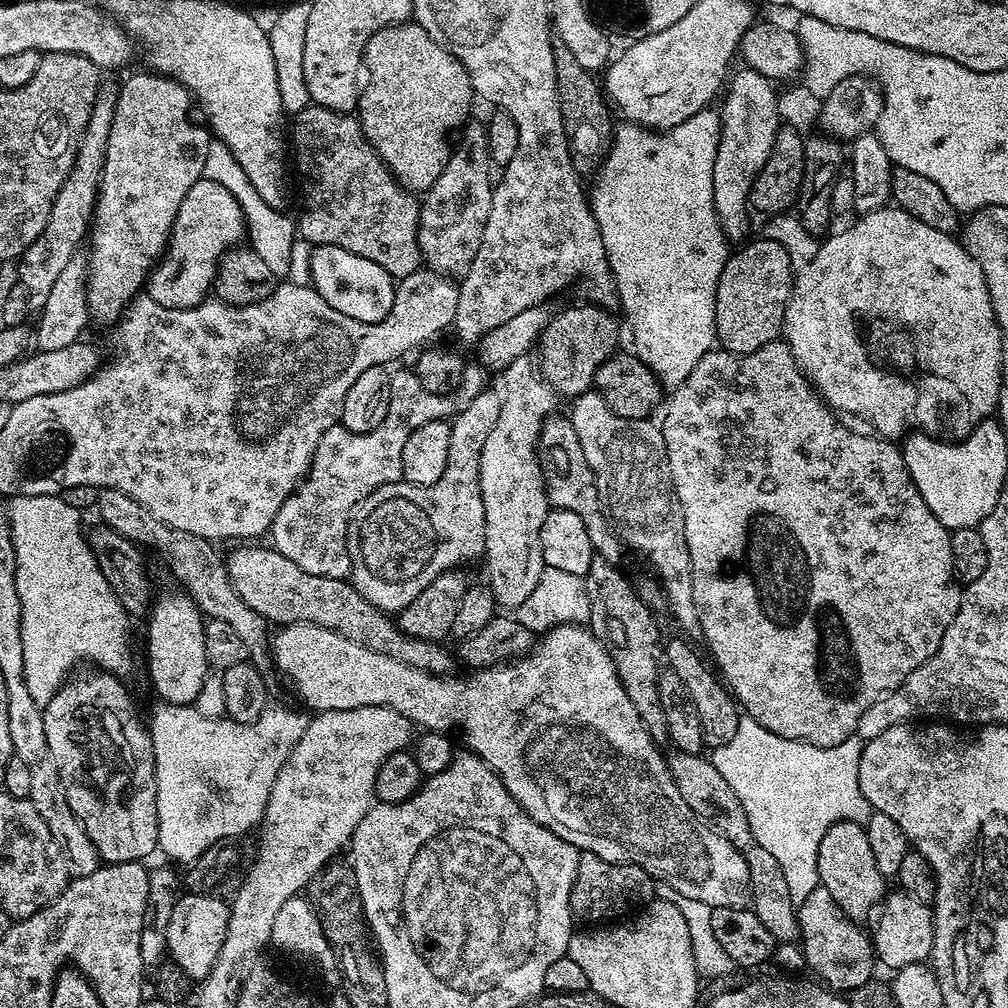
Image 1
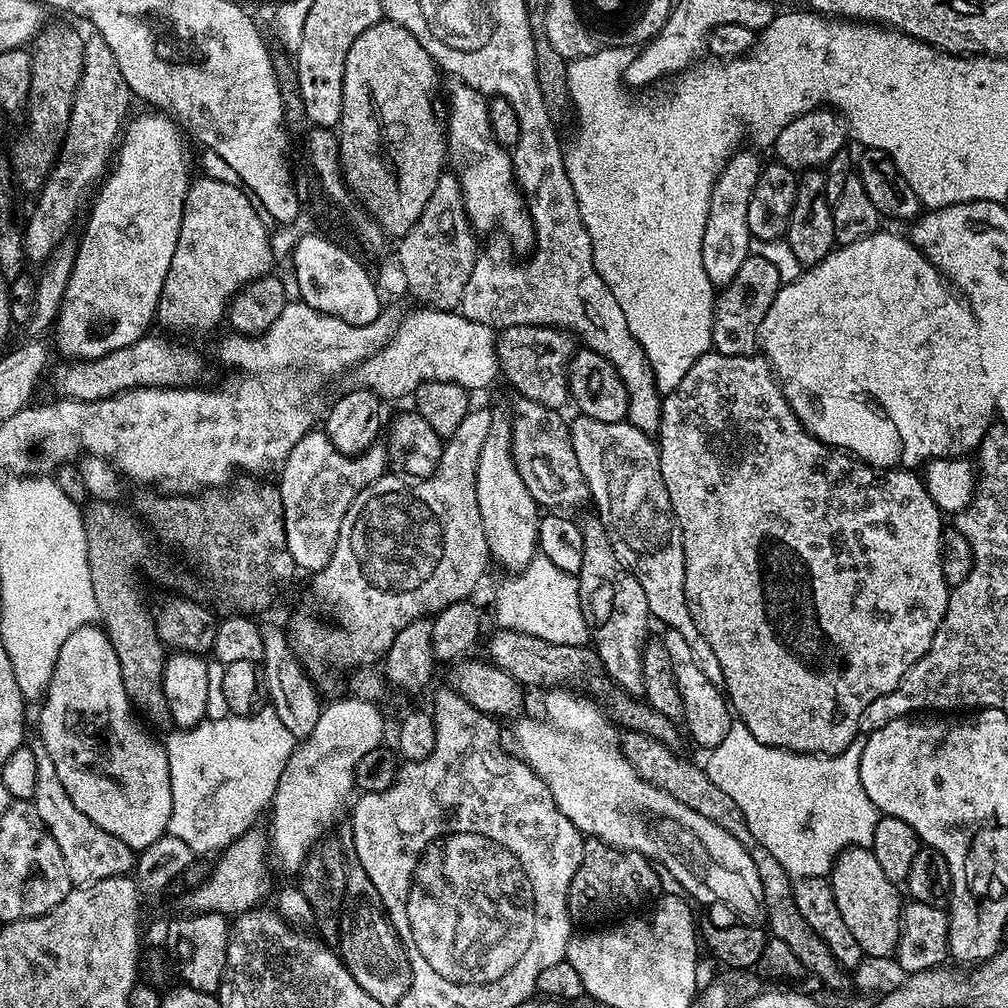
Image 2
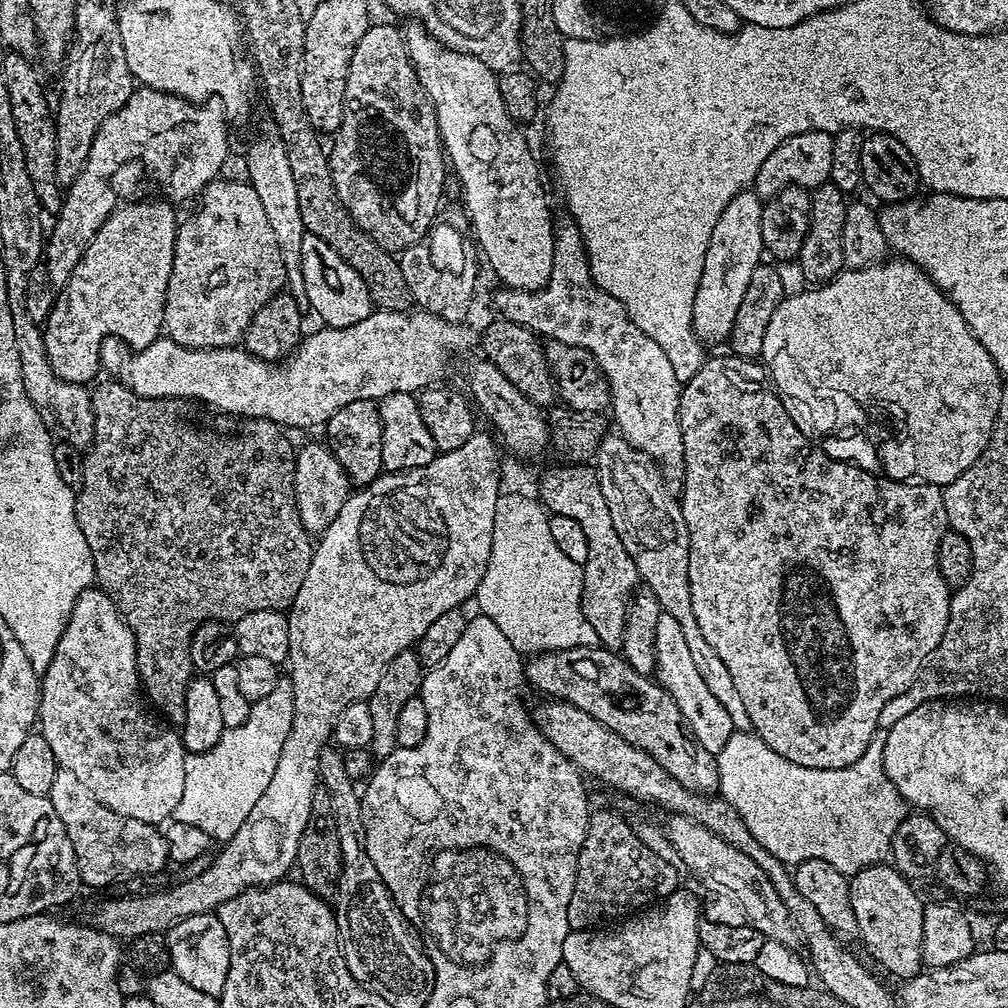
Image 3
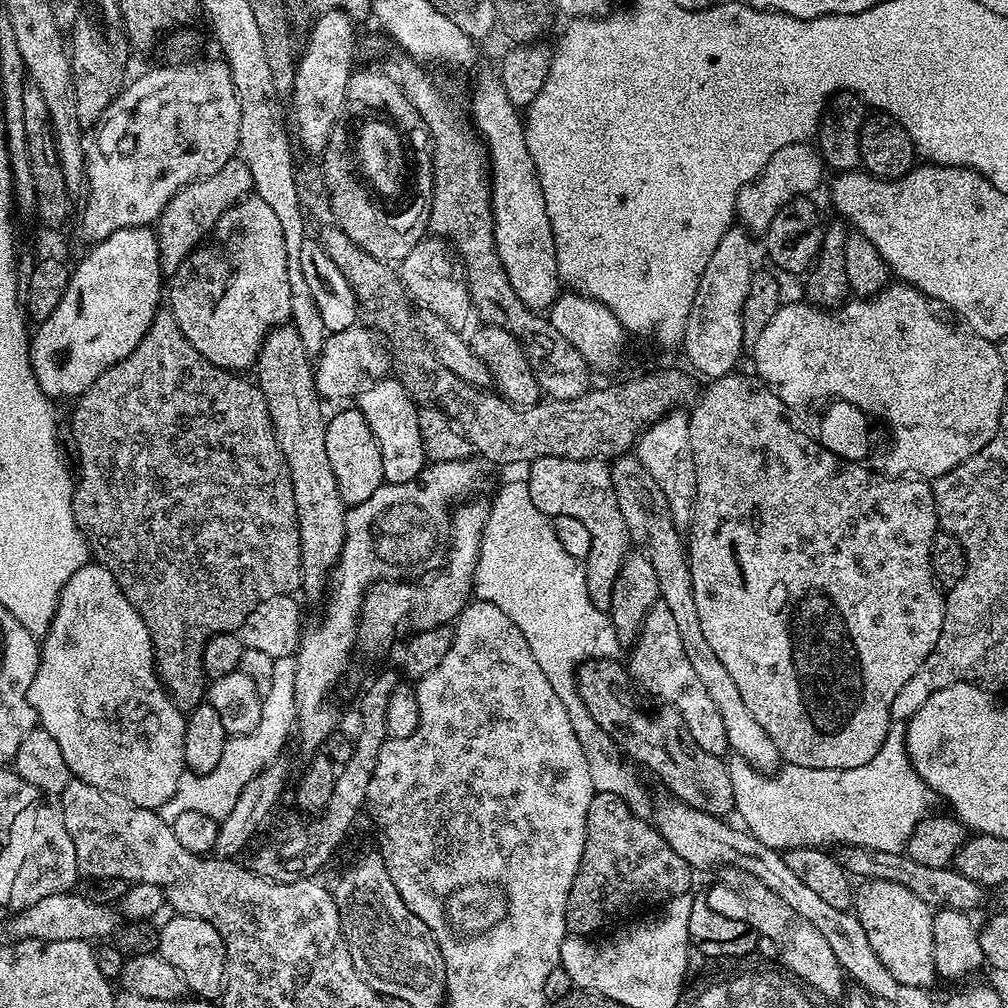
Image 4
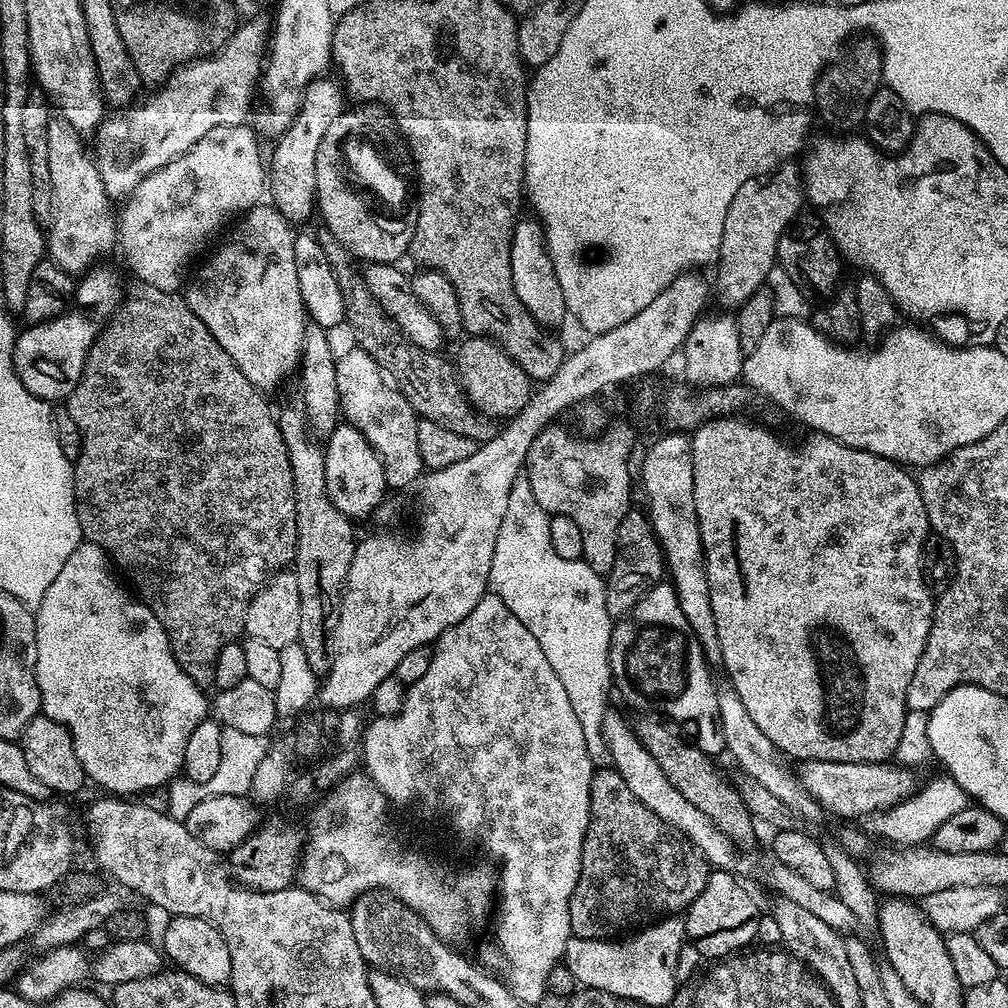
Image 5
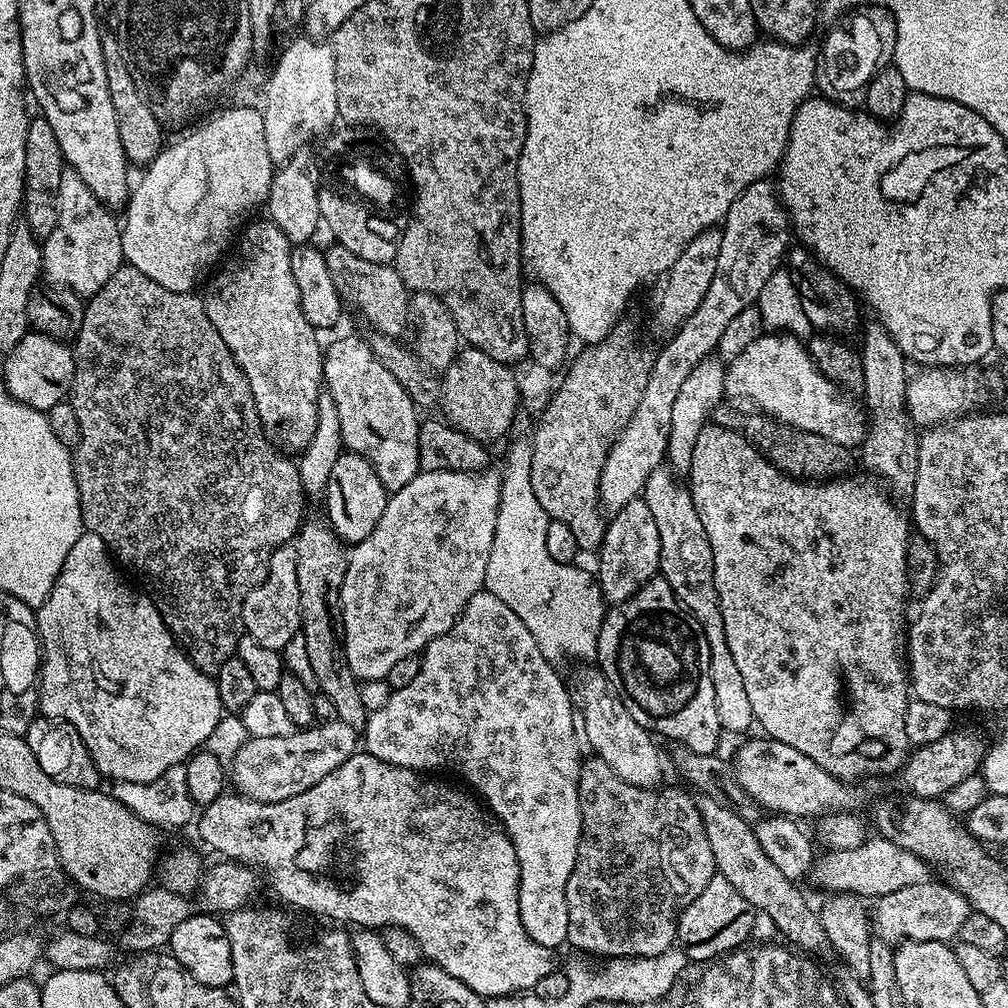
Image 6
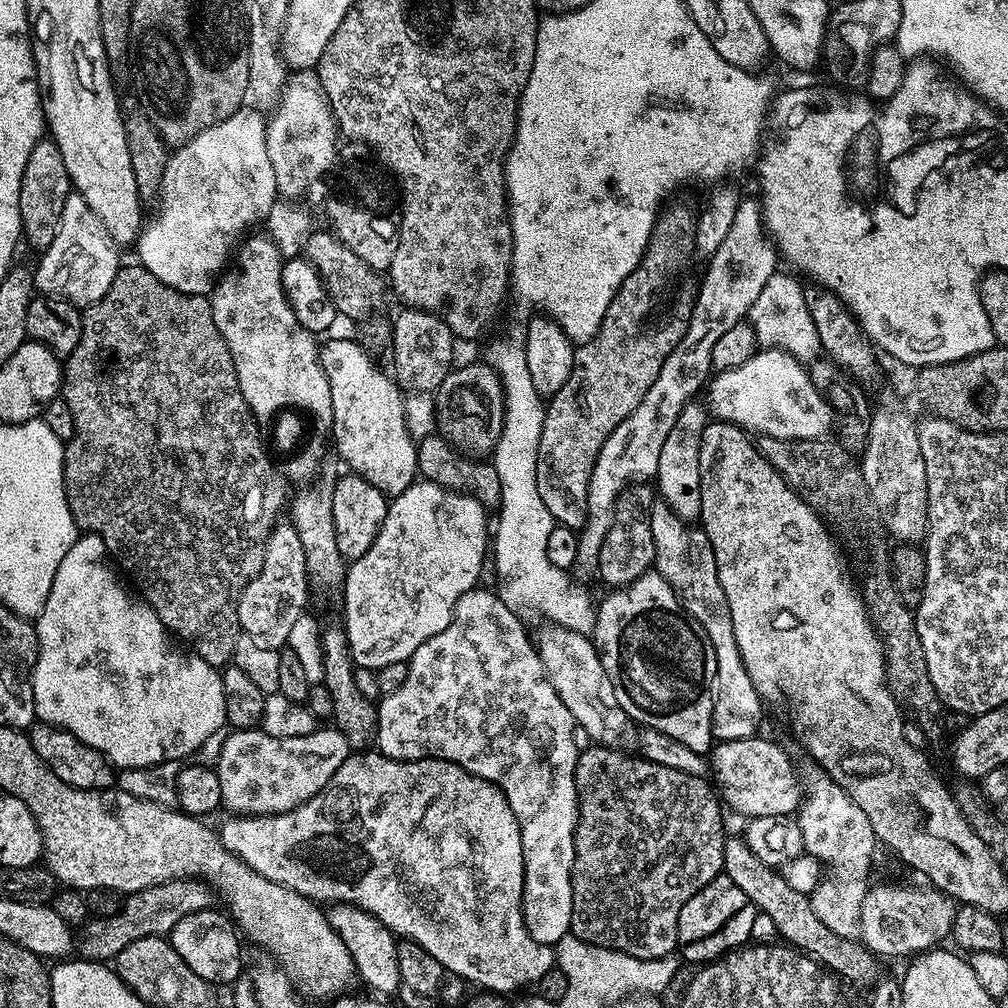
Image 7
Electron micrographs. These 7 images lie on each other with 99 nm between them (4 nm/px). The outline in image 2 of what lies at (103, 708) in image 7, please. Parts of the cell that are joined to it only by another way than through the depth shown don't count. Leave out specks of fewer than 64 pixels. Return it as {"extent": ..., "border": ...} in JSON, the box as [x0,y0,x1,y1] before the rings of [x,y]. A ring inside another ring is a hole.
{"extent":[39,624,172,850],"border":[[[87,624],[62,642],[54,674],[39,708],[39,743],[50,754],[70,802],[74,802],[86,818],[134,850],[142,850],[158,842],[158,838],[168,831],[172,809],[168,751],[159,739],[156,741],[151,736],[153,733],[141,723],[129,702],[118,654],[103,627]]]}

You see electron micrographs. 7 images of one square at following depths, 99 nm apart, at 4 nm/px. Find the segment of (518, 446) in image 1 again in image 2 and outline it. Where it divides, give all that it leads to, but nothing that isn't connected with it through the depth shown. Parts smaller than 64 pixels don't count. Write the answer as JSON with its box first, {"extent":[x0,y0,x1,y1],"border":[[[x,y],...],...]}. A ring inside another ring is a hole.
{"extent":[476,407,541,574],"border":[[[507,407],[491,409],[490,430],[486,430],[486,443],[482,454],[478,454],[476,471],[476,493],[478,514],[482,514],[482,530],[486,534],[488,555],[505,568],[505,573],[519,574],[537,555],[538,530],[541,509],[530,494],[526,482],[518,474],[512,460],[512,421]]]}

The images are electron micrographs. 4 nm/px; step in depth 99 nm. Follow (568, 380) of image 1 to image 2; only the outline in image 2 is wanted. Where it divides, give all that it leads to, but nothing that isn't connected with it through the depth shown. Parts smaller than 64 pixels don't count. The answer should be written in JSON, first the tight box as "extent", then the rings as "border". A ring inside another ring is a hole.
{"extent":[496,325,574,409],"border":[[[507,325],[496,337],[500,376],[512,383],[513,393],[530,398],[530,402],[538,402],[547,408],[563,409],[563,404],[567,405],[570,400],[568,366],[574,355],[572,340],[569,333],[550,326]]]}

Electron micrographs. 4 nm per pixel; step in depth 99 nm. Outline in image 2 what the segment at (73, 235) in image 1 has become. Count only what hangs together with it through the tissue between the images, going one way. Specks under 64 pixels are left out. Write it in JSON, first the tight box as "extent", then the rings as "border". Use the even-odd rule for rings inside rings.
{"extent":[22,34,134,263],"border":[[[98,34],[89,35],[84,41],[82,78],[72,99],[66,138],[60,147],[60,155],[37,193],[36,206],[22,232],[24,254],[31,263],[45,263],[49,254],[71,233],[69,230],[80,208],[84,202],[87,203],[98,181],[110,167],[118,137],[129,119],[128,107],[131,104],[134,104],[132,91],[126,86],[126,78],[122,78],[122,70],[118,70],[118,61],[110,46],[106,46]]]}

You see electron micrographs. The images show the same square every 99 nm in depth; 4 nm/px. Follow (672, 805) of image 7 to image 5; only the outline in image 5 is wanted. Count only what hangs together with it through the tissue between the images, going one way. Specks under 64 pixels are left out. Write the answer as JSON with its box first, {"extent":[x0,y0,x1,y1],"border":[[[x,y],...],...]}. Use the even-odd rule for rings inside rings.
{"extent":[568,766,705,940],"border":[[[611,766],[597,767],[592,773],[590,814],[580,877],[568,900],[572,936],[611,940],[657,918],[683,913],[698,898],[704,889],[705,869],[688,864],[687,854],[672,841],[668,825],[630,794]]]}

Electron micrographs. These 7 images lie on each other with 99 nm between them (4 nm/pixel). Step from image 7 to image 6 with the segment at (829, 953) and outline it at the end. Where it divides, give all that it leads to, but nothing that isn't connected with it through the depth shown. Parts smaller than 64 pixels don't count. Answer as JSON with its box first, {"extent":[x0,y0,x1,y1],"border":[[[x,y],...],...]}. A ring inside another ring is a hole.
{"extent":[698,795,828,954],"border":[[[701,795],[698,803],[710,850],[714,850],[718,875],[726,878],[726,882],[730,882],[730,886],[734,886],[734,890],[738,890],[738,894],[742,894],[742,898],[746,898],[757,912],[767,914],[774,921],[777,933],[789,940],[785,940],[789,945],[808,954],[816,954],[812,952],[825,947],[828,939],[820,925],[817,909],[812,909],[807,898],[796,889],[799,888],[797,881],[786,878],[786,874],[782,874],[782,870],[766,858],[762,846],[758,846],[755,827],[746,823],[733,808],[720,804],[714,798]]]}

